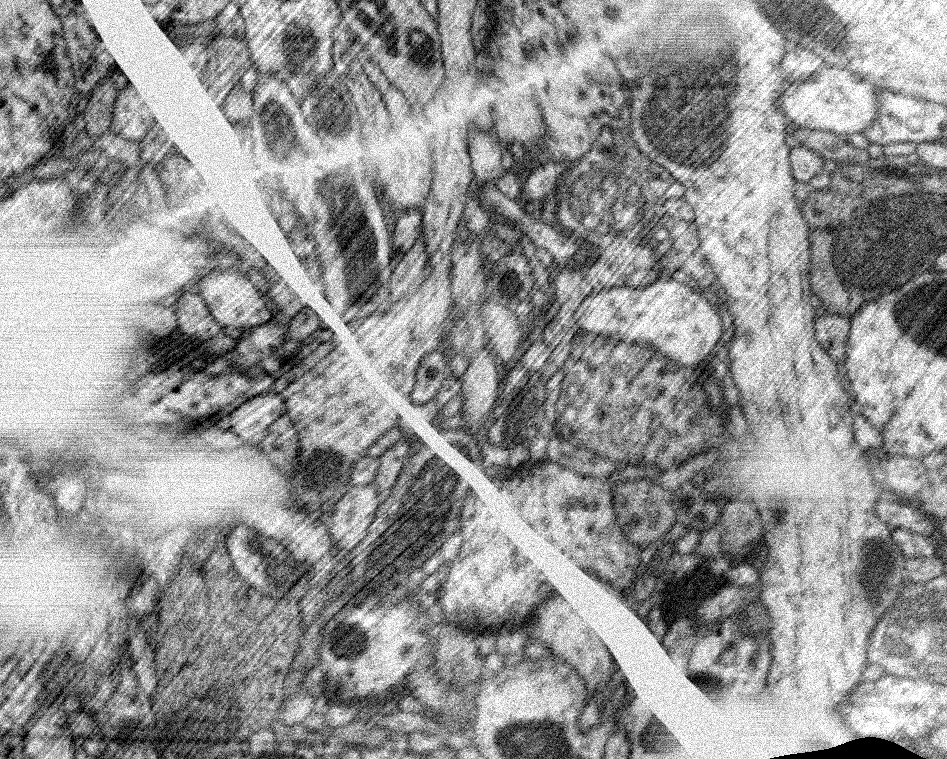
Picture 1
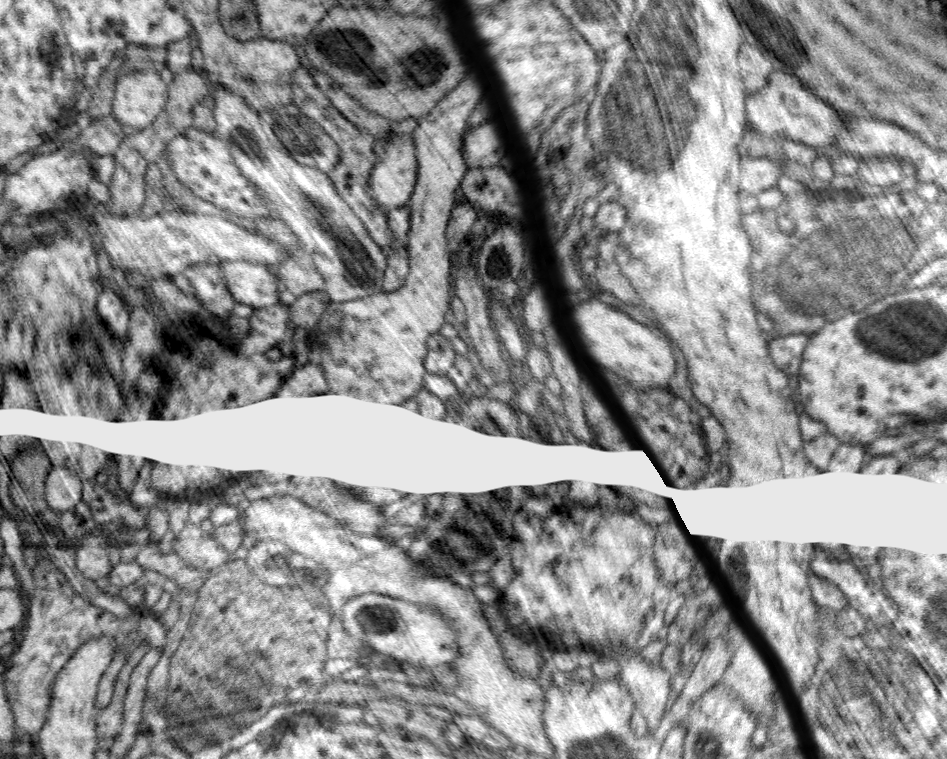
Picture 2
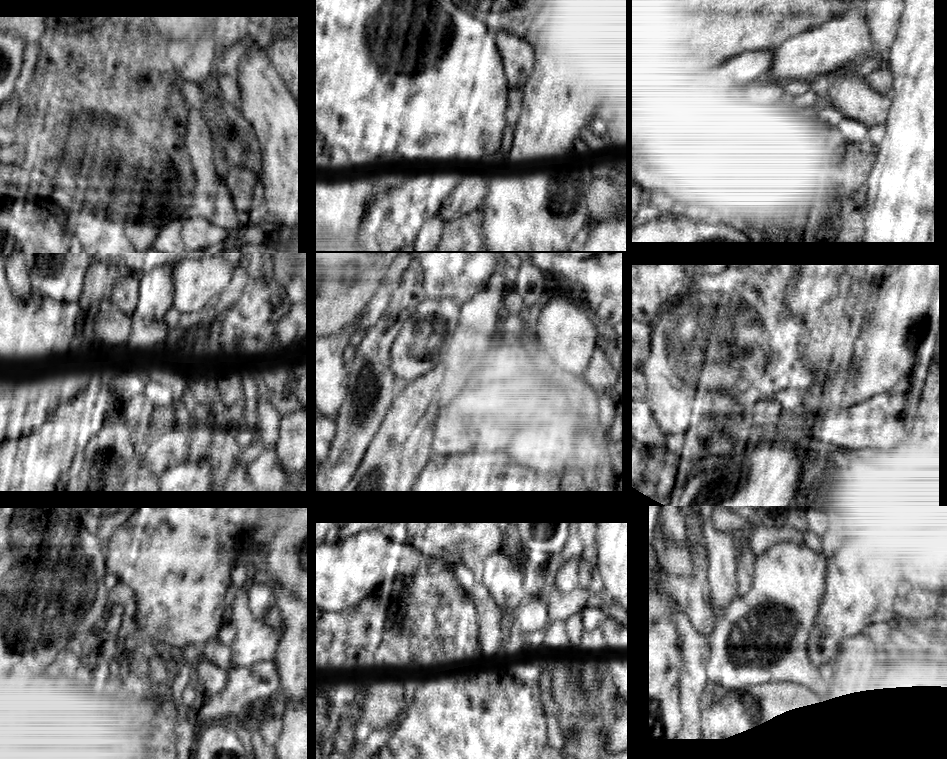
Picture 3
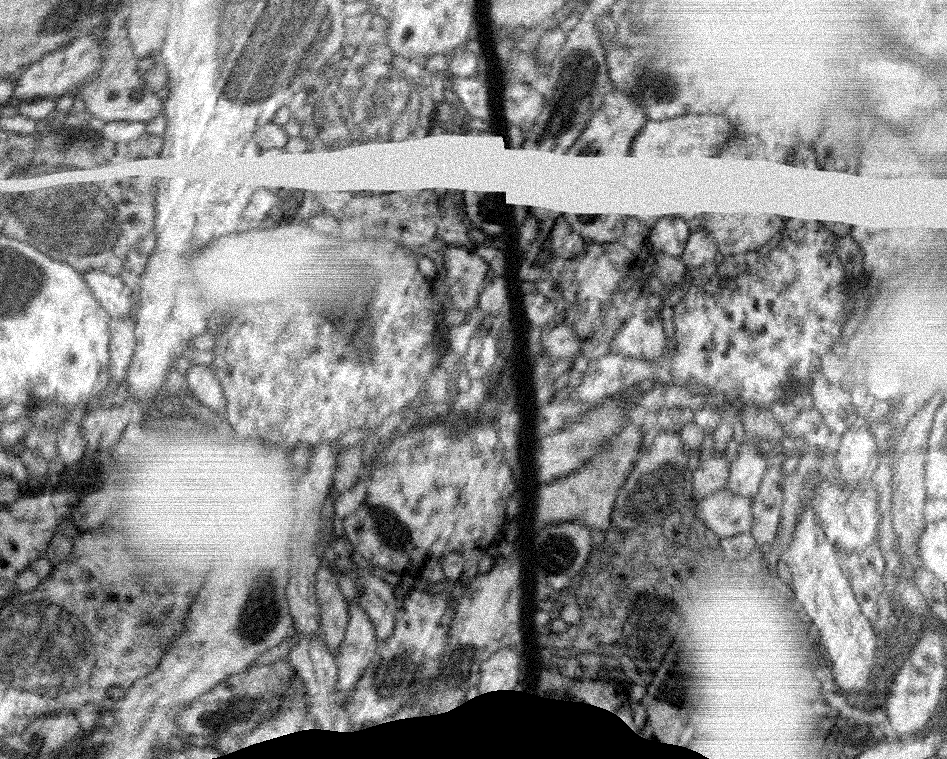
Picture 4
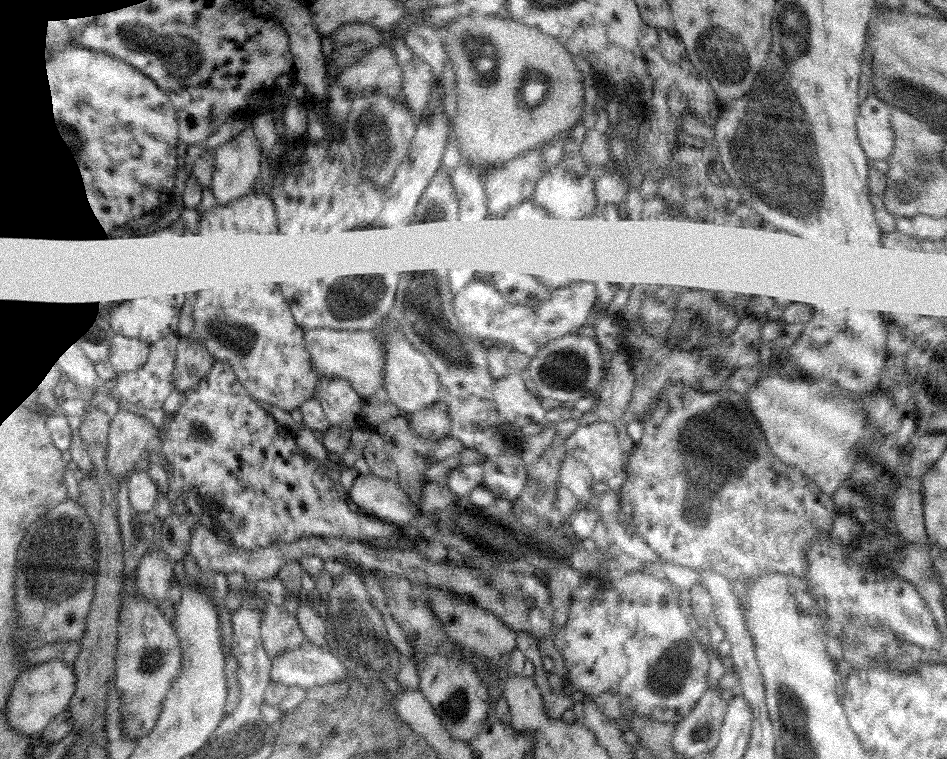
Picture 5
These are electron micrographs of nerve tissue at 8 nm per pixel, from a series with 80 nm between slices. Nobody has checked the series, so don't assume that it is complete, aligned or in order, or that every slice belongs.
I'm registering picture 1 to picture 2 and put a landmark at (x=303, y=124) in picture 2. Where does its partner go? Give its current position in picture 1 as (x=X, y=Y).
(x=331, y=81)

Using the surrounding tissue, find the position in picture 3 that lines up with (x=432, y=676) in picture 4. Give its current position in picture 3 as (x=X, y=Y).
(x=791, y=639)

